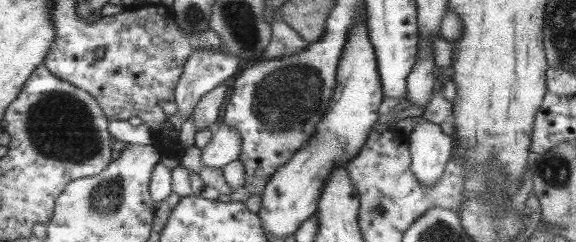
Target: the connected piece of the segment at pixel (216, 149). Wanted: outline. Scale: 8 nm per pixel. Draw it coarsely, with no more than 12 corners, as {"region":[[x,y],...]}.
{"region":[[223,123],[201,149],[201,165],[238,160],[240,134]]}

